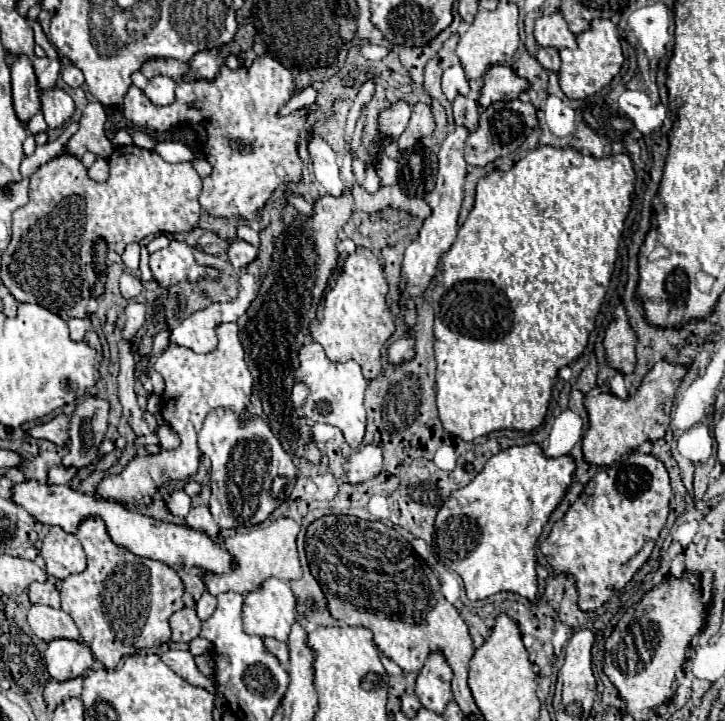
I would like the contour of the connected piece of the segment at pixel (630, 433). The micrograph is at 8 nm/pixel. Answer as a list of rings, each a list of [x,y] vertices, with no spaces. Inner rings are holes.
[[[668,360],[656,362],[650,372],[644,376],[636,394],[630,398],[618,398],[608,392],[588,394],[584,404],[590,416],[590,430],[584,434],[584,458],[594,466],[610,466],[620,456],[634,452],[642,442],[658,440],[666,434],[670,426],[670,408],[676,396],[676,390],[688,372],[686,366],[672,364]]]

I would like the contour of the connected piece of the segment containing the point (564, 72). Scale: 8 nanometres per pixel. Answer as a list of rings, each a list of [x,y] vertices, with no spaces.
[[[594,20],[592,28],[588,32],[578,34],[578,48],[560,50],[562,68],[558,72],[560,76],[560,88],[568,98],[586,98],[596,92],[600,92],[606,84],[612,82],[612,78],[620,72],[624,64],[624,54],[618,38],[618,30],[610,20]]]

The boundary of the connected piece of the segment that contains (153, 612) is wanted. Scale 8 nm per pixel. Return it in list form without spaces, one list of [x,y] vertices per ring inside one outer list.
[[[98,516],[82,520],[76,538],[86,550],[88,566],[84,572],[72,574],[62,582],[62,610],[74,618],[82,640],[92,648],[96,658],[106,668],[114,668],[126,654],[170,642],[168,618],[184,606],[184,584],[176,570],[118,548]]]

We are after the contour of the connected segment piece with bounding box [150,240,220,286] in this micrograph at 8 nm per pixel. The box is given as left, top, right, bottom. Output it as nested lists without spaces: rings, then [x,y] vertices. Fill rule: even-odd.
[[[172,240],[166,248],[150,256],[150,268],[154,280],[162,286],[172,286],[176,282],[194,282],[204,276],[220,278],[220,272],[214,268],[198,266],[194,260],[194,250],[186,242]]]

